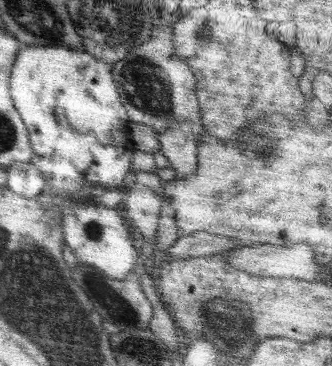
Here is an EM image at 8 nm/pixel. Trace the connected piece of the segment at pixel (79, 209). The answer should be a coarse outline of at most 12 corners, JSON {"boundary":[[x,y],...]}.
{"boundary":[[63,196],[63,240],[113,280],[136,268],[124,214]]}

